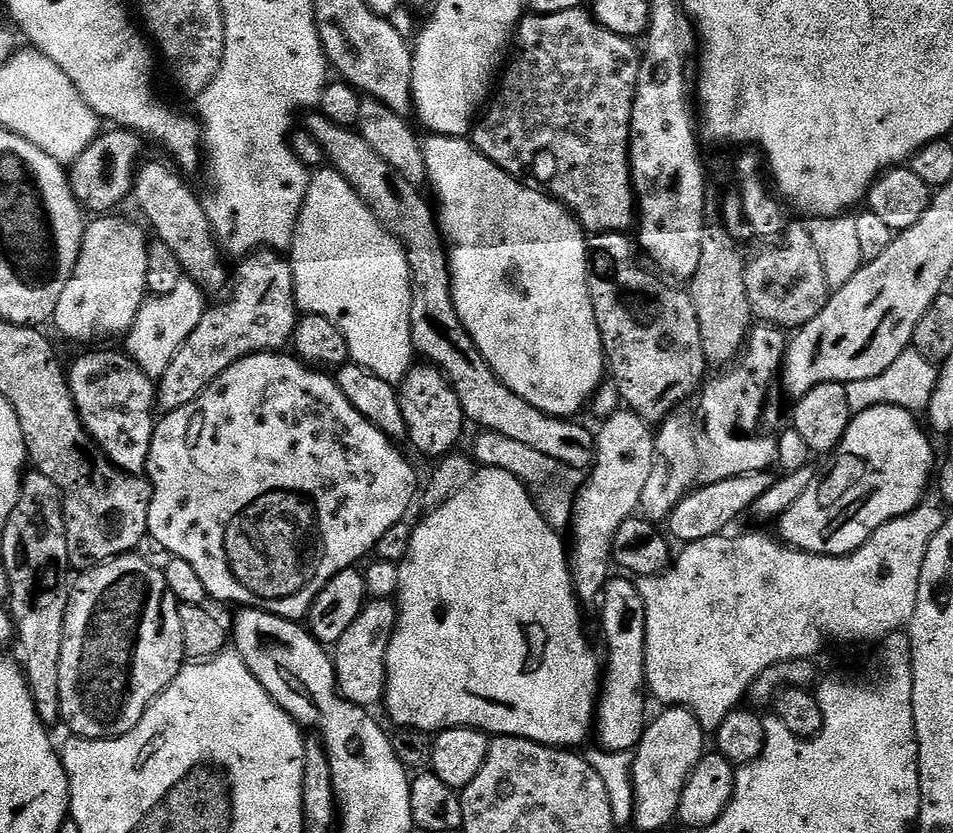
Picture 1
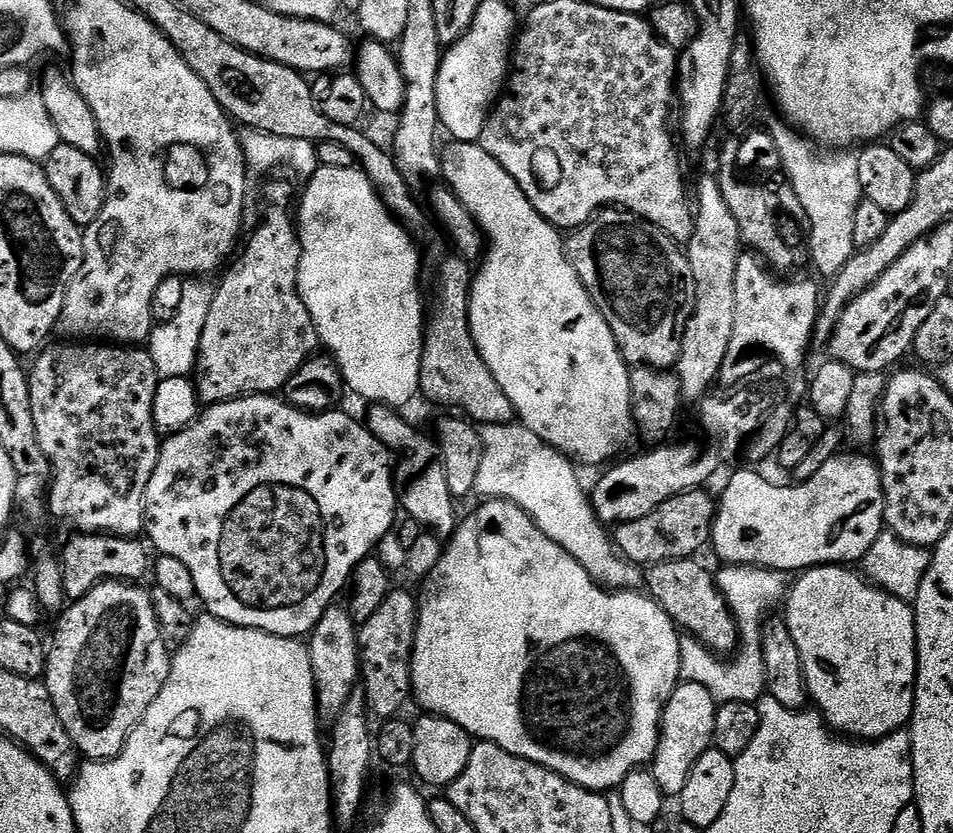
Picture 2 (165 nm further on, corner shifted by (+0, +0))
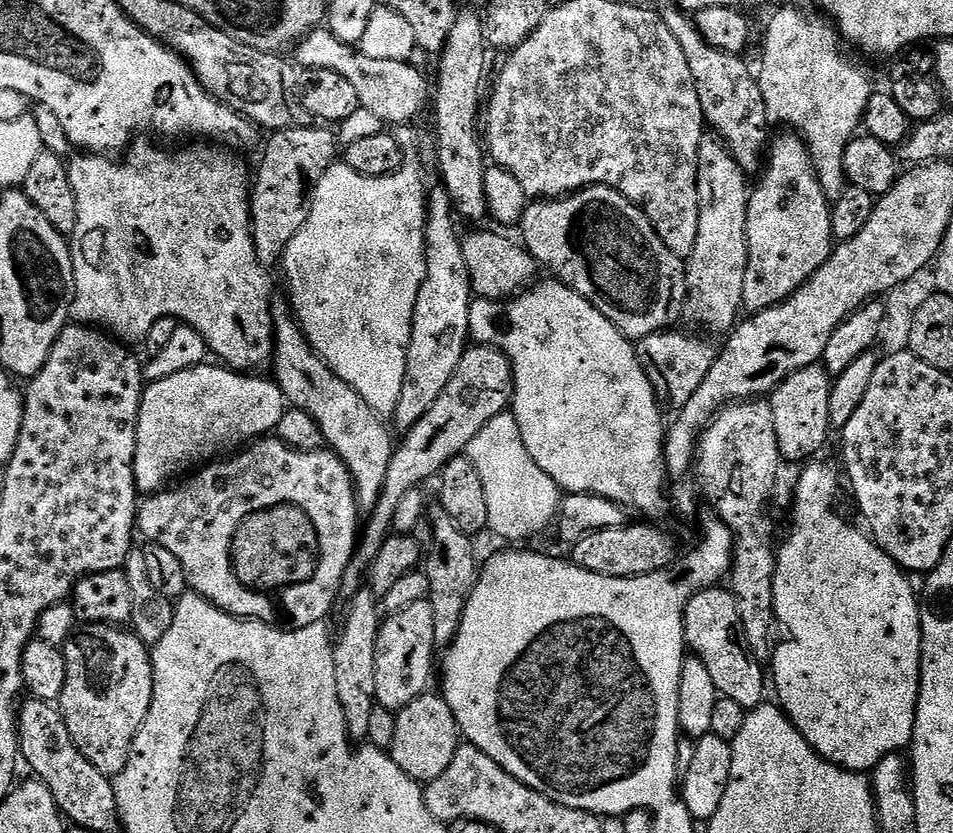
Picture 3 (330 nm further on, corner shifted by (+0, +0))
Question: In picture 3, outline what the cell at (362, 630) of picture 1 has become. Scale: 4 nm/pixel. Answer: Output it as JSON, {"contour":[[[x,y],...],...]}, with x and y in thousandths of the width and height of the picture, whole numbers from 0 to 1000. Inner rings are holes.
{"contour":[[[447,720],[426,727],[426,732],[408,738],[397,756],[397,780],[392,784],[392,833],[398,849],[421,855],[434,838],[450,830],[453,796],[460,792],[455,771],[455,727]]]}

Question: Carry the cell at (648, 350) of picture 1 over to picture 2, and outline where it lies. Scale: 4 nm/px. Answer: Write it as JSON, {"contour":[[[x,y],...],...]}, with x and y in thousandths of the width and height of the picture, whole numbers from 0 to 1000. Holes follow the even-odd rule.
{"contour":[[[640,248],[626,255],[595,285],[594,306],[602,324],[607,324],[607,334],[611,334],[611,343],[619,353],[623,367],[632,382],[636,382],[656,437],[708,443],[716,420],[718,397],[730,366],[728,329],[715,294],[708,293],[698,279],[673,259]]]}

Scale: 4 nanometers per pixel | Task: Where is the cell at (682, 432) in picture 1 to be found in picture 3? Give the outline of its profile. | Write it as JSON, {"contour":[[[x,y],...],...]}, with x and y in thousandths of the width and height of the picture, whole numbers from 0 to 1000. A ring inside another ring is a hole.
{"contour":[[[740,162],[732,180],[732,291],[728,291],[728,300],[720,310],[720,375],[743,399],[767,399],[774,388],[775,375],[779,375],[779,339],[783,334],[785,313],[785,216],[761,173],[756,172],[750,162]]]}

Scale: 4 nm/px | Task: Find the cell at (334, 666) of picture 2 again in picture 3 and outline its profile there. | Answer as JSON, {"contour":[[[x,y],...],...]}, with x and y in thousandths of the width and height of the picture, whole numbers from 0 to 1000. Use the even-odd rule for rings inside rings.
{"contour":[[[495,415],[488,423],[476,454],[468,462],[468,468],[460,477],[460,483],[447,492],[429,519],[423,522],[424,529],[414,534],[409,559],[405,564],[405,579],[393,612],[385,621],[386,630],[381,630],[376,657],[369,665],[369,673],[361,687],[361,700],[357,702],[357,715],[371,718],[383,705],[384,693],[390,677],[397,670],[401,655],[412,642],[411,628],[418,607],[426,593],[438,589],[449,575],[461,573],[462,565],[477,547],[490,544],[493,531],[518,502],[530,498],[537,484],[537,433],[524,418]]]}

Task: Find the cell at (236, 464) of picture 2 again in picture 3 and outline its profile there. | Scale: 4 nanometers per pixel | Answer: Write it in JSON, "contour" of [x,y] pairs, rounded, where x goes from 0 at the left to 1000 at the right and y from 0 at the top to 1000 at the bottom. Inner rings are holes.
{"contour":[[[273,526],[257,538],[260,538],[257,543],[252,543],[240,552],[231,550],[203,565],[196,574],[190,575],[188,580],[175,588],[158,592],[152,599],[155,601],[152,605],[150,601],[146,606],[143,616],[143,633],[146,642],[152,643],[150,647],[154,652],[170,655],[173,660],[178,660],[178,665],[187,669],[187,675],[191,675],[191,684],[195,684],[198,707],[207,711],[212,718],[216,718],[226,730],[232,730],[233,733],[257,744],[274,744],[277,749],[297,752],[302,756],[324,754],[327,749],[337,748],[341,743],[339,739],[347,732],[348,724],[355,720],[357,702],[361,700],[361,687],[365,683],[369,665],[376,657],[376,629],[374,634],[376,593],[369,580],[369,568],[357,553],[357,549],[347,540],[314,543],[312,538],[305,538],[303,533],[297,533],[293,526]]]}

